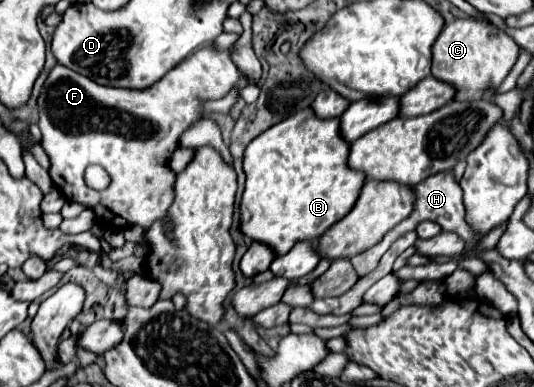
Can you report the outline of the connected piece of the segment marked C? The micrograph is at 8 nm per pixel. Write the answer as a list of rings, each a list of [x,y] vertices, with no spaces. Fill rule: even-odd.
[[[454,20],[444,26],[432,44],[432,76],[456,88],[456,102],[476,102],[488,98],[494,86],[500,86],[518,58],[518,44],[494,24],[480,20]]]

